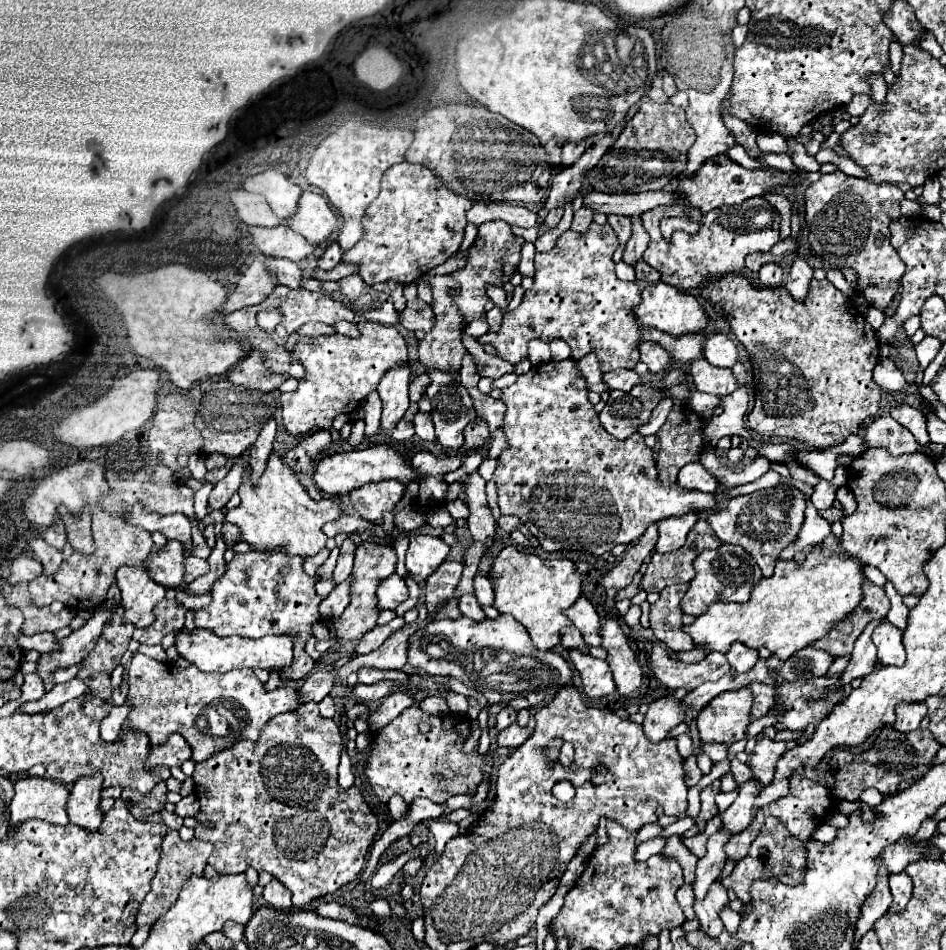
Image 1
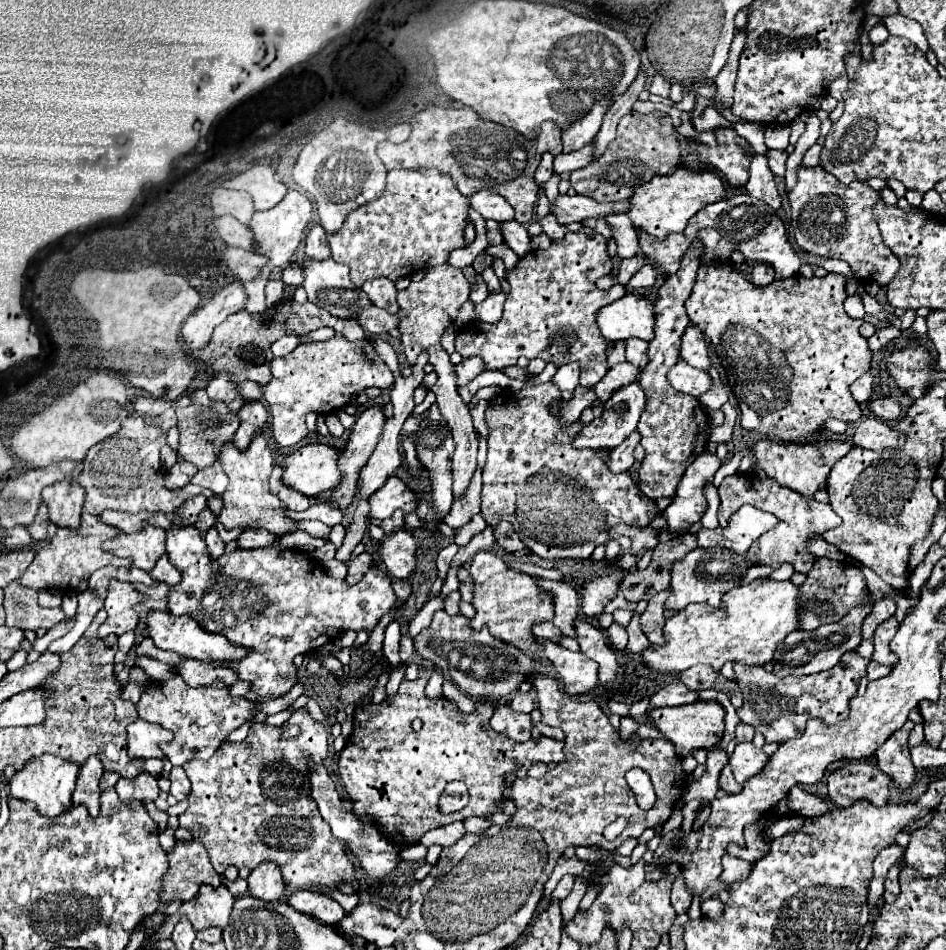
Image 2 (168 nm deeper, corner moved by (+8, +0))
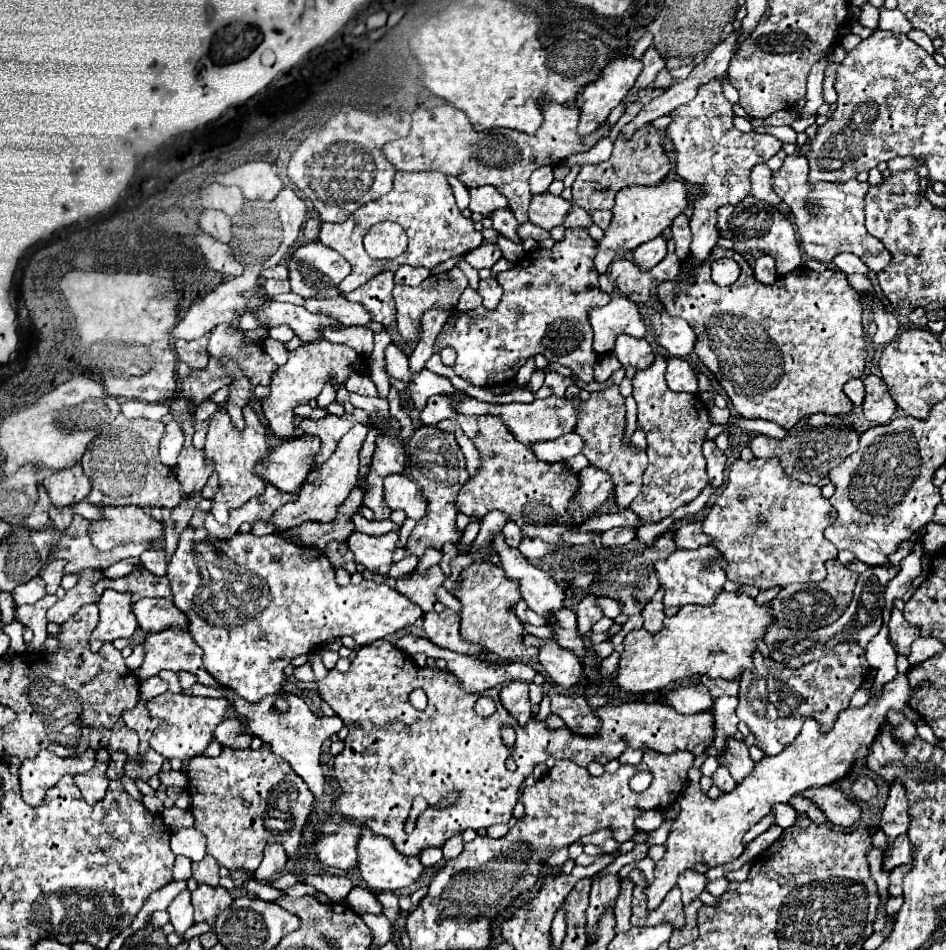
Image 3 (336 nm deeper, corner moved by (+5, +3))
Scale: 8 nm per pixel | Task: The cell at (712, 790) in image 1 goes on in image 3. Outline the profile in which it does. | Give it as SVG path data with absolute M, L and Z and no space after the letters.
M720 697L714 703L712 715L714 715L714 747L720 753L724 747L726 737L736 735L736 707L738 707L738 697Z

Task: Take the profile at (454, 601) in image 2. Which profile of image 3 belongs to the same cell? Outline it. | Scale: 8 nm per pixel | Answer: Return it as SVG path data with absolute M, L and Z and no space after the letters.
M434 565L424 575L414 571L414 573L398 577L396 579L396 591L406 595L418 607L422 607L424 613L428 613L428 611L442 611L444 605L436 601L434 591L436 591L436 587L442 585L444 579L446 579L446 575L440 569L440 565Z

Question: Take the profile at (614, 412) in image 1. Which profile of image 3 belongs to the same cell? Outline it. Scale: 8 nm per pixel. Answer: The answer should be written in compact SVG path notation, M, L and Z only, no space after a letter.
M568 433L568 435L558 437L556 441L530 443L530 449L536 455L536 459L544 463L558 463L558 461L578 455L582 451L582 439L578 439L578 435L574 433Z

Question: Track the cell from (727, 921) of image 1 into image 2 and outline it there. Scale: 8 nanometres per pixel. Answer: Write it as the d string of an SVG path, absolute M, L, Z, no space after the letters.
M707 898L701 902L701 912L705 918L711 918L711 920L719 920L721 914L723 914L723 902L717 900L717 898Z

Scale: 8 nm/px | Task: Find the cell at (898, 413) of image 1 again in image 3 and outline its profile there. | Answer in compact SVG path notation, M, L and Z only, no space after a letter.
M866 375L864 387L866 387L866 397L862 403L864 417L872 425L888 423L892 419L892 415L896 413L896 403L888 393L886 383L882 383L882 379L876 375Z

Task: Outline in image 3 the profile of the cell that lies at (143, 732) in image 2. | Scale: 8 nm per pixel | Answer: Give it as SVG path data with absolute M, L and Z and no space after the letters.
M138 697L138 703L136 707L128 709L122 713L122 719L124 723L134 729L140 737L140 753L146 753L148 751L148 741L150 741L150 735L152 731L156 729L158 725L158 719L152 719L148 715L148 707L146 707L146 699L144 697Z

